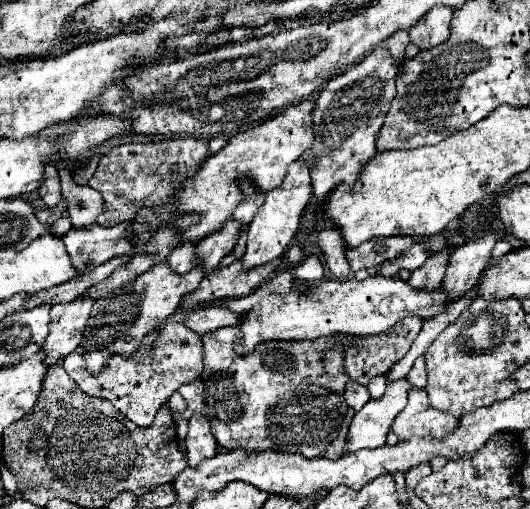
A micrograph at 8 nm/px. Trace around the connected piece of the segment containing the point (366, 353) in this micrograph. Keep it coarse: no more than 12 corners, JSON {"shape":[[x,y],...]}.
{"shape":[[415,314],[343,346],[347,376],[367,386],[399,362],[421,330]]}

